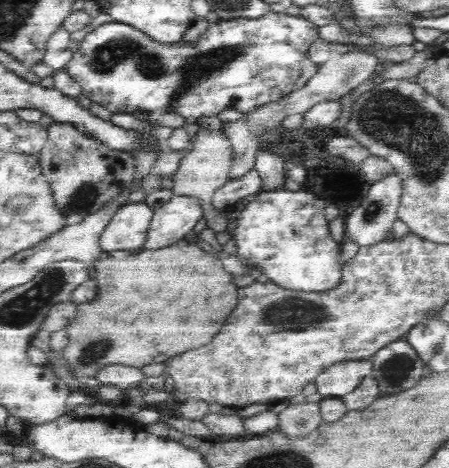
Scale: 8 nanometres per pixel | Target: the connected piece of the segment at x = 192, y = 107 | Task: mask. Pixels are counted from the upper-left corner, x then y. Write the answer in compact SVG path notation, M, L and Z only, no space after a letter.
M270 14L268 17L260 18L259 20L238 19L218 22L218 24L212 24L206 30L206 32L199 38L194 44L182 42L175 46L162 45L156 43L150 38L146 37L146 34L134 29L132 26L127 26L122 22L114 22L114 24L104 24L95 28L90 34L78 44L78 48L74 50L72 58L64 64L60 69L62 72L67 72L78 84L80 84L81 94L83 100L88 102L94 102L102 108L108 109L113 114L133 114L136 111L144 111L150 113L161 113L164 108L172 106L177 107L175 112L180 112L183 116L187 117L187 121L192 124L196 122L198 117L214 117L218 116L221 111L227 108L238 109L242 112L248 112L252 110L254 106L262 106L265 102L280 98L283 94L288 94L292 90L300 88L309 78L312 78L319 68L314 64L314 61L310 59L309 48L313 45L316 38L319 38L319 26L311 24L308 20L297 16L286 16L286 14Z

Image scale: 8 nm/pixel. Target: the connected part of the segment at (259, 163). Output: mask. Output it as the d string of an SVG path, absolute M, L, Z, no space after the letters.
M259 147L255 156L253 169L264 178L262 190L280 190L284 184L284 160L285 158L270 147Z

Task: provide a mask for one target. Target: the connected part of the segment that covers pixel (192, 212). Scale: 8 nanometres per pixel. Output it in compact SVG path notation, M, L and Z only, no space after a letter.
M174 193L163 206L154 209L144 248L164 248L183 240L203 214L204 205L196 195Z

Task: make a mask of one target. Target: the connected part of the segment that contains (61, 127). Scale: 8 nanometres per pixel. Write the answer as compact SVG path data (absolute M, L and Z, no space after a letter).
M54 122L46 128L46 140L37 152L37 159L42 174L48 181L52 200L57 211L62 215L63 222L72 224L82 220L87 214L98 210L105 200L118 194L126 186L132 170L132 161L129 153L116 150L108 143L100 141L93 134L80 131L74 124Z

